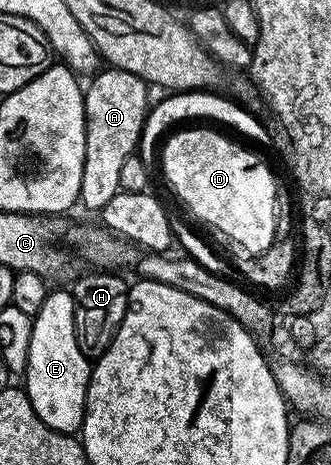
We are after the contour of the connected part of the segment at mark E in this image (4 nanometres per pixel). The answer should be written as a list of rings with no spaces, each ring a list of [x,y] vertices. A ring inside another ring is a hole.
[[[54,288],[33,318],[31,351],[23,374],[23,388],[35,407],[35,415],[60,433],[76,434],[85,418],[85,396],[89,386],[91,361],[79,351],[75,331],[75,311],[72,292]]]

